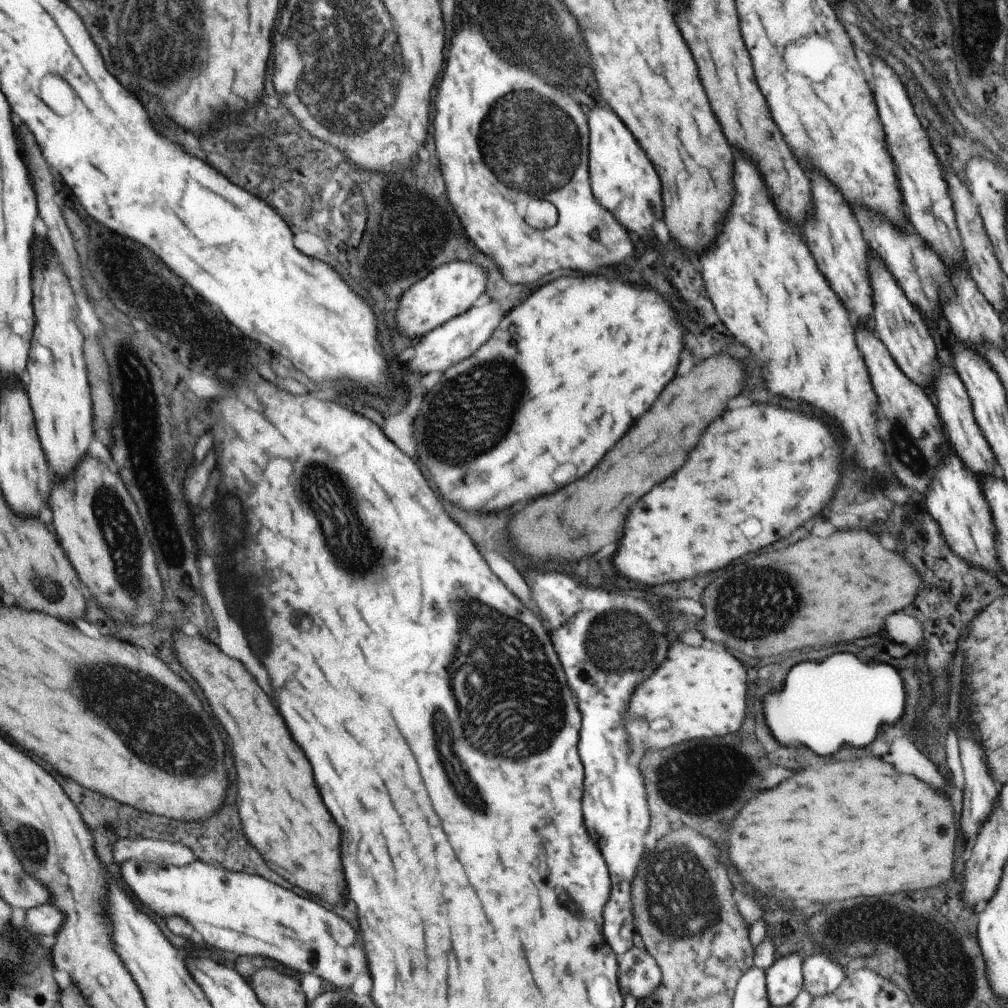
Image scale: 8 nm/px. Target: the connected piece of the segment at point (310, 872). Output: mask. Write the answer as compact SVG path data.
M180 634L174 648L180 664L200 684L214 716L234 742L238 810L244 834L256 846L272 846L262 848L266 852L260 854L274 866L274 872L324 902L344 904L342 888L346 884L340 862L340 830L320 798L310 762L292 740L280 712L276 716L272 700L240 662L222 654L202 636L186 638Z

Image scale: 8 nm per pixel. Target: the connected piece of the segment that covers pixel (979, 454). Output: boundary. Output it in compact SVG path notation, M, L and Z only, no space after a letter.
M942 366L936 382L934 382L934 394L936 394L936 406L940 408L941 422L951 448L960 457L963 465L975 476L980 484L980 480L994 476L998 472L996 457L990 448L988 441L984 438L978 423L976 422L973 406L962 380L954 374L952 368Z

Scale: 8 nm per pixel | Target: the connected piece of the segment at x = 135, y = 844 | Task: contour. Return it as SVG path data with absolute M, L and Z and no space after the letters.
M140 835L117 840L113 844L112 854L118 864L133 860L168 863L181 867L198 859L193 850L184 844L164 839L147 839Z

